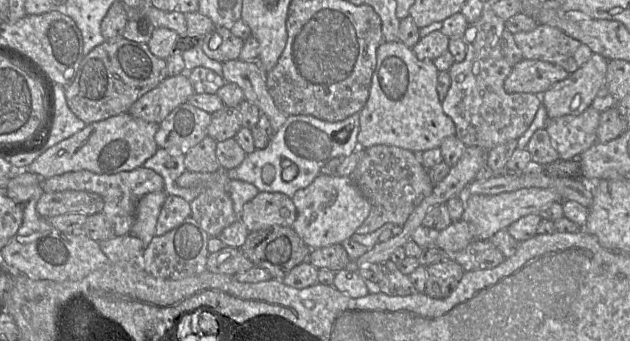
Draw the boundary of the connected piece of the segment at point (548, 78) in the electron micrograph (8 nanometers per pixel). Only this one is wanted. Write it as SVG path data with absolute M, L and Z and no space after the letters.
M523 59L512 67L504 81L507 93L532 93L542 95L569 73L562 67L540 60Z

